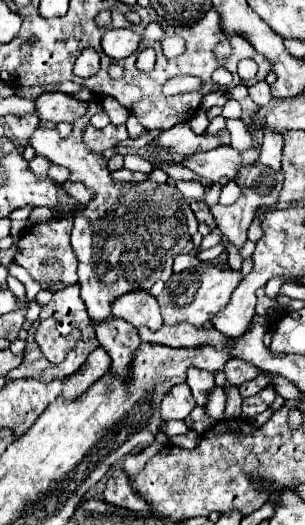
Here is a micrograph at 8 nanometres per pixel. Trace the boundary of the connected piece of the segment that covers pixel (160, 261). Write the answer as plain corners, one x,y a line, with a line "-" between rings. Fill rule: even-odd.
92,100
86,115
73,123
73,133
67,139
61,139
55,129
35,129
31,137
31,147
37,155
69,169
67,181
81,181
87,189
95,191
93,201
89,201
85,209
77,209
77,213
73,213
75,225
71,231
71,245
79,259
81,299
85,301
89,317
95,325
111,317
111,305
117,297
133,289
149,291
153,283
161,279
165,259
179,255
199,227
197,217
189,209
189,201
181,195
173,181
165,185
155,181
113,181
107,169
107,159
87,151
81,129
101,110
101,103

